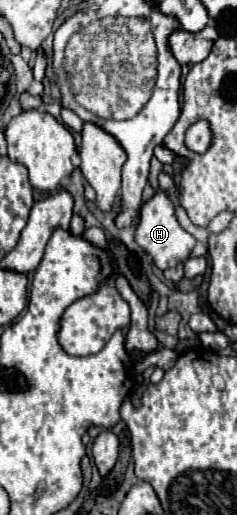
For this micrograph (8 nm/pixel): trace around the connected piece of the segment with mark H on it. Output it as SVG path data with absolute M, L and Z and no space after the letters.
M160 173L158 175L158 191L154 193L154 197L142 205L142 213L140 213L140 223L136 229L136 243L154 259L158 269L170 269L176 267L180 261L186 261L190 251L196 245L196 239L184 231L180 227L180 223L176 221L174 215L174 205L178 203L178 187L174 187L174 181L168 173Z

